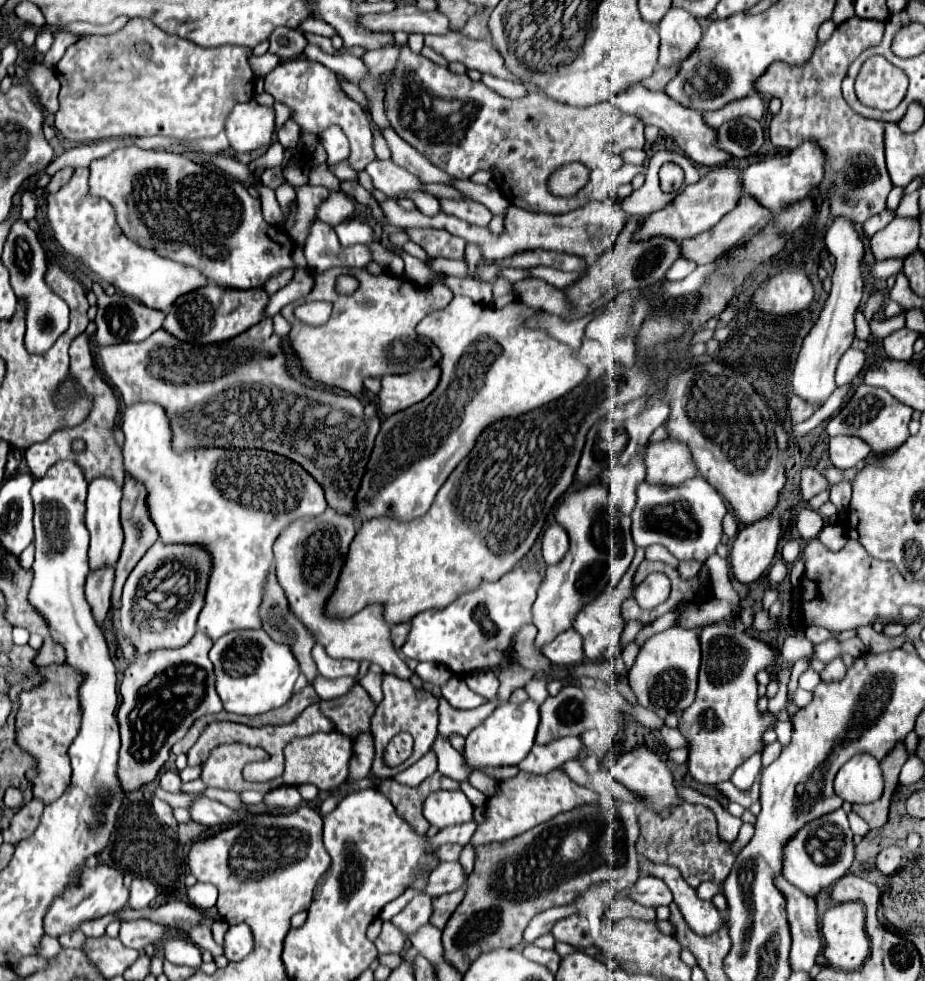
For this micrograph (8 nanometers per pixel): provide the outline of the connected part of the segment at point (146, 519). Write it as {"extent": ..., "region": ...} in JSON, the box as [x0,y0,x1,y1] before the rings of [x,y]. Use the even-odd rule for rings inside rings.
{"extent":[111,475,159,613],"region":[[[131,475],[125,477],[125,485],[123,485],[123,501],[121,501],[121,525],[123,525],[123,531],[125,531],[125,543],[123,543],[123,551],[121,551],[121,557],[115,565],[115,585],[113,585],[113,595],[111,595],[111,601],[113,601],[113,613],[117,613],[119,609],[119,599],[121,599],[121,589],[129,577],[129,573],[133,571],[133,567],[139,563],[139,559],[145,555],[145,551],[159,539],[157,535],[157,527],[153,525],[153,519],[147,511],[147,503],[145,499],[149,497],[149,493],[145,491],[145,485],[137,479],[133,479]]]}

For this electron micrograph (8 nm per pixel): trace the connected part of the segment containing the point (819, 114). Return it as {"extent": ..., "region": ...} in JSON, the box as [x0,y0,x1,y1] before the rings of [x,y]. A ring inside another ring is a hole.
{"extent":[757,17,893,225],"region":[[[851,17],[837,25],[835,33],[825,41],[817,43],[809,63],[803,63],[801,67],[787,67],[787,63],[771,63],[765,75],[757,79],[757,93],[769,93],[773,97],[779,97],[783,101],[781,111],[775,115],[775,119],[769,123],[769,137],[773,145],[779,145],[783,149],[795,149],[803,141],[817,141],[825,149],[825,179],[819,187],[821,197],[829,191],[831,199],[831,213],[833,215],[847,215],[853,219],[857,225],[865,223],[865,219],[871,219],[873,215],[881,213],[887,205],[887,195],[893,189],[893,183],[889,179],[887,167],[885,167],[885,155],[883,155],[883,123],[877,119],[865,119],[857,115],[843,99],[841,95],[841,81],[847,75],[849,65],[869,47],[881,43],[883,37],[883,21],[873,21],[873,19],[861,19],[861,17]]]}

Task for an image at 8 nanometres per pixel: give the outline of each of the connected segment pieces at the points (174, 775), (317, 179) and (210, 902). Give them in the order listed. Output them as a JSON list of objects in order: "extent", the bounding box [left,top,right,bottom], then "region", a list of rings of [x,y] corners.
[{"extent":[159,769,181,793],"region":[[[173,769],[165,771],[163,775],[161,775],[161,779],[159,779],[159,787],[165,789],[165,791],[171,791],[171,793],[179,791],[179,785],[181,785],[179,771],[173,771]]]},{"extent":[309,163,341,191],"region":[[[323,163],[315,168],[311,168],[309,172],[309,184],[322,185],[330,191],[340,191],[341,181],[330,172],[328,164]]]},{"extent":[187,883,217,909],"region":[[[197,883],[187,889],[189,901],[199,909],[211,909],[217,901],[217,889],[211,883]]]}]

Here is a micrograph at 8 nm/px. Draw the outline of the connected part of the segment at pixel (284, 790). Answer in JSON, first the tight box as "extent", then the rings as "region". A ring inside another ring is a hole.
{"extent":[263,787,303,813],"region":[[[277,787],[265,795],[263,803],[267,811],[273,813],[275,809],[293,810],[303,803],[303,799],[297,787]]]}

